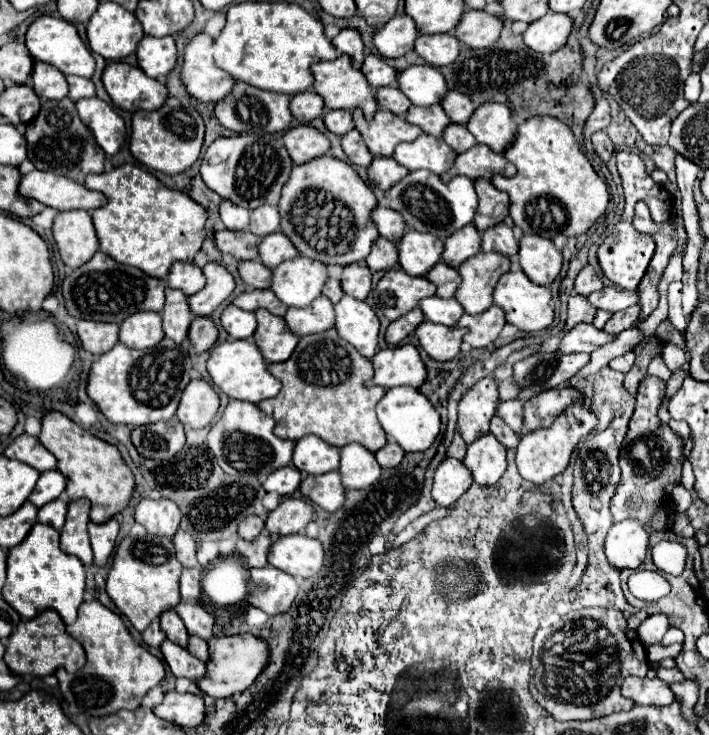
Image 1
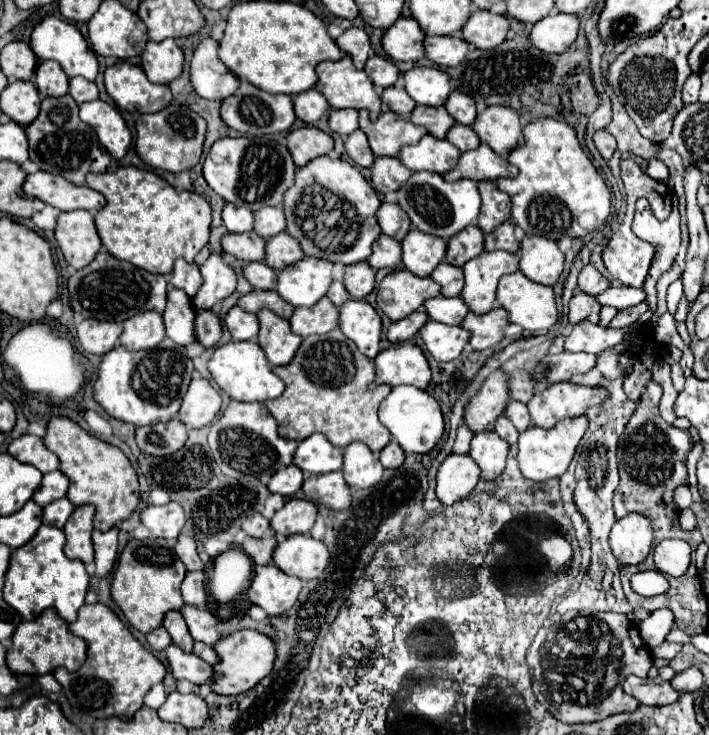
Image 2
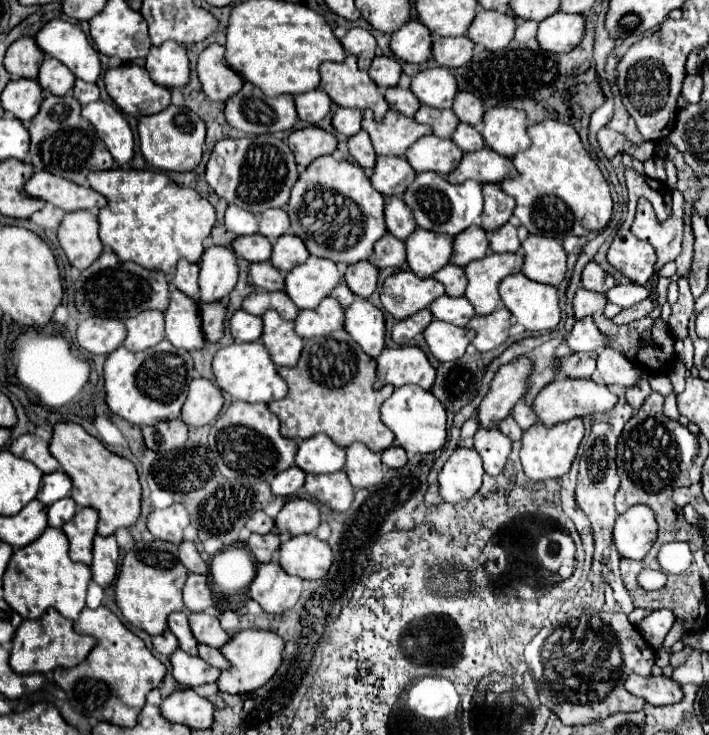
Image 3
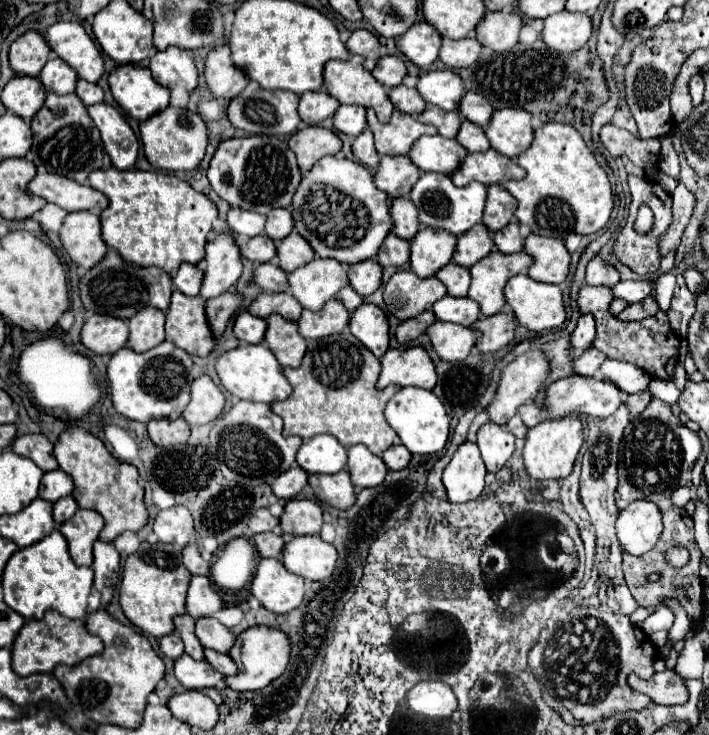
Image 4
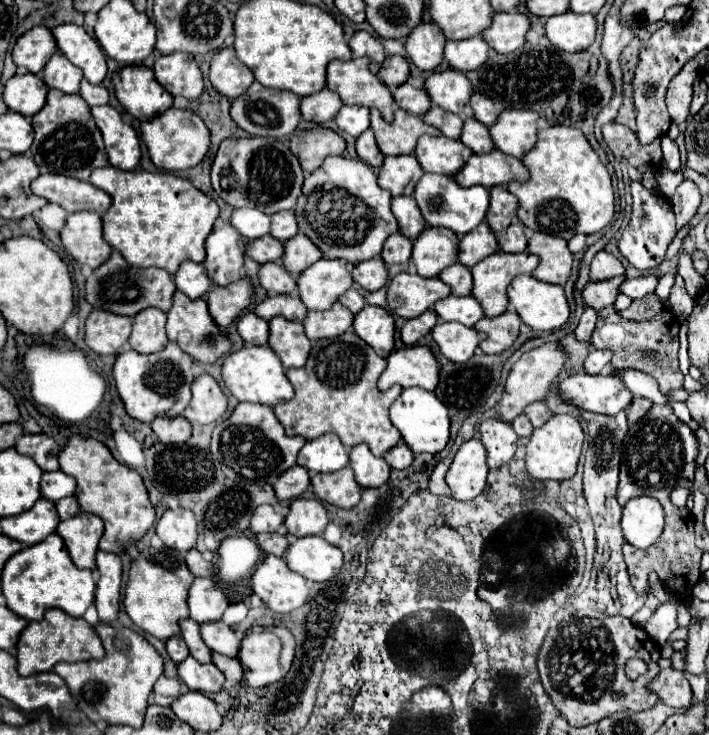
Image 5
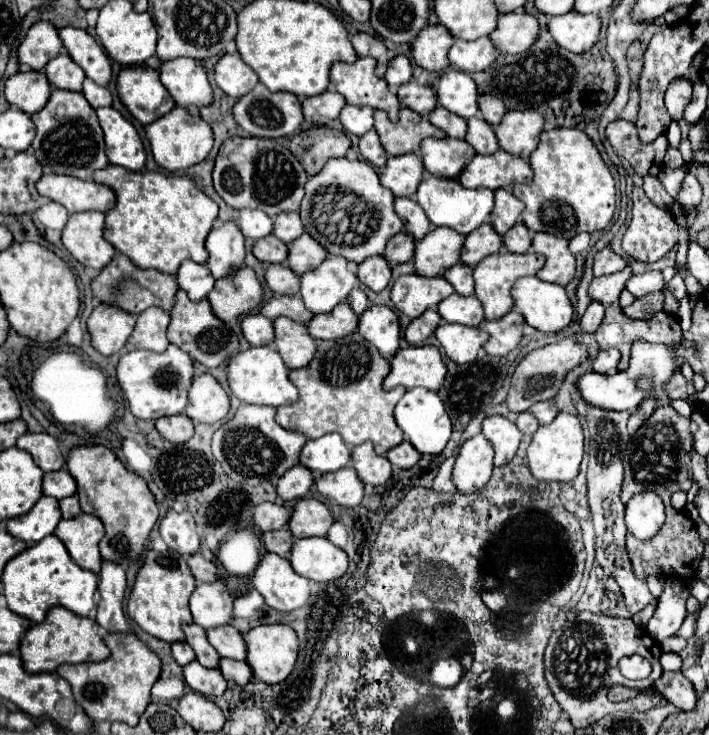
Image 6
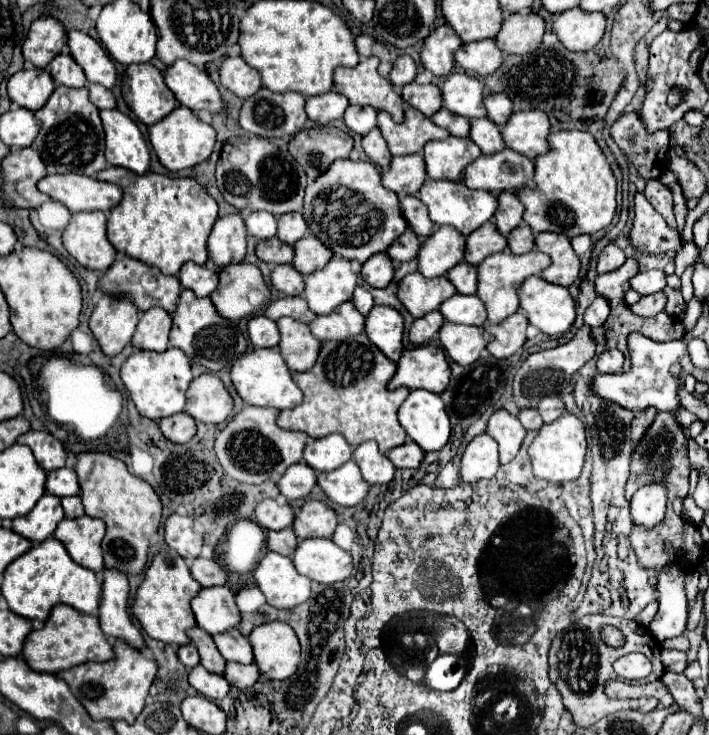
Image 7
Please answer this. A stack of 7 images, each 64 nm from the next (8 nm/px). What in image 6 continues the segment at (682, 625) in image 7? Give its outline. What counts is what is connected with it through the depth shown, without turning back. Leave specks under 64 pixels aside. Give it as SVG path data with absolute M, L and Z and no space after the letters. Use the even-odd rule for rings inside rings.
M680 580L664 582L664 590L658 598L658 608L646 626L646 630L650 632L650 636L654 640L662 642L664 638L670 638L680 630L680 626L686 618L688 594L690 594L688 588L684 584L680 584Z

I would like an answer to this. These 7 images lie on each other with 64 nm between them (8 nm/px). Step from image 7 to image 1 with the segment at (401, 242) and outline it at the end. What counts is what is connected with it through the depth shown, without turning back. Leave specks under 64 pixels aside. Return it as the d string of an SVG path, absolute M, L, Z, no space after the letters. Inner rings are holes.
M378 238L372 244L372 252L366 258L366 264L368 264L368 268L372 272L394 268L398 264L398 248L396 248L396 244L392 244L386 238Z

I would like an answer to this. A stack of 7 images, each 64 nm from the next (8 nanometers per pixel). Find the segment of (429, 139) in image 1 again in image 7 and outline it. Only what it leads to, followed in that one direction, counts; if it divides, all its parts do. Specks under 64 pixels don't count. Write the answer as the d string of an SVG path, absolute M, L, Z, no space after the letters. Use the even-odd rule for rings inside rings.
M448 136L446 140L430 140L424 146L426 172L432 180L462 182L464 168L480 154L480 148L468 138Z

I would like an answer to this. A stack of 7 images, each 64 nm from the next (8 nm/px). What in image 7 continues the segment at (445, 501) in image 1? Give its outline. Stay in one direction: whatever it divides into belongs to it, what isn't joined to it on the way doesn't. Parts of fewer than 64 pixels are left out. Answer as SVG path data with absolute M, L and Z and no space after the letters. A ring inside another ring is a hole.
M488 434L476 436L462 456L462 468L460 468L460 480L462 482L476 482L476 480L488 480L494 478L500 468L500 454L496 448L496 440L492 440Z

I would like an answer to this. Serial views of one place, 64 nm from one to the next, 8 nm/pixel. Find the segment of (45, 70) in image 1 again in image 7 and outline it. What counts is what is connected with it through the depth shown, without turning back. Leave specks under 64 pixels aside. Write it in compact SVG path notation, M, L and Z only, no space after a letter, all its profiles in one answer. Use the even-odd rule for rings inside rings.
M70 52L58 54L50 62L48 68L50 68L50 74L56 84L70 86L70 88L82 88L86 84L86 76L84 76L84 72L80 72L80 66L76 64L76 60L72 60Z

